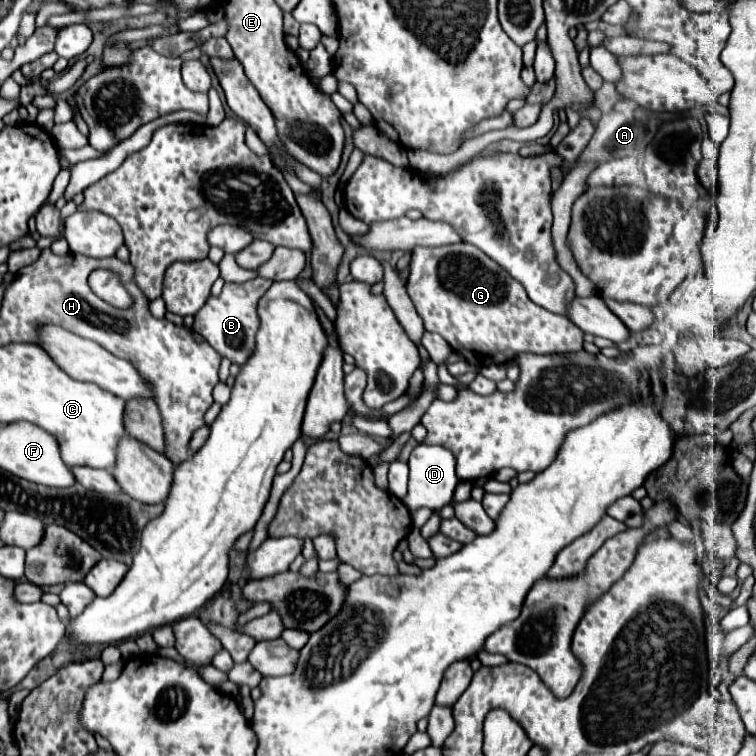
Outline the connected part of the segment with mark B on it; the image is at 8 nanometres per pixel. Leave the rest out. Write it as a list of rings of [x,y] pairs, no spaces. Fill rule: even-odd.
[[[255,278],[243,284],[225,284],[219,296],[211,296],[205,306],[195,314],[193,330],[201,334],[223,358],[229,358],[235,364],[245,364],[255,350],[255,334],[259,330],[257,302],[271,286],[267,278]]]

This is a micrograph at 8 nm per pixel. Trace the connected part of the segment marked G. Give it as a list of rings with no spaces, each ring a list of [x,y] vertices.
[[[417,246],[411,252],[411,274],[407,278],[407,294],[415,304],[427,332],[437,332],[445,342],[461,354],[469,364],[487,366],[511,362],[523,352],[531,354],[565,354],[583,348],[583,332],[561,314],[547,312],[533,304],[521,284],[517,284],[497,262],[483,252],[465,252],[461,246],[427,248]]]

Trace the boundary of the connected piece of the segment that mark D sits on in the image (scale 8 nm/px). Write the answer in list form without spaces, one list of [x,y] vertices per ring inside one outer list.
[[[417,444],[409,456],[409,494],[403,498],[403,504],[413,512],[421,506],[429,510],[441,510],[453,500],[453,490],[457,486],[455,476],[455,458],[445,446],[427,446]]]

